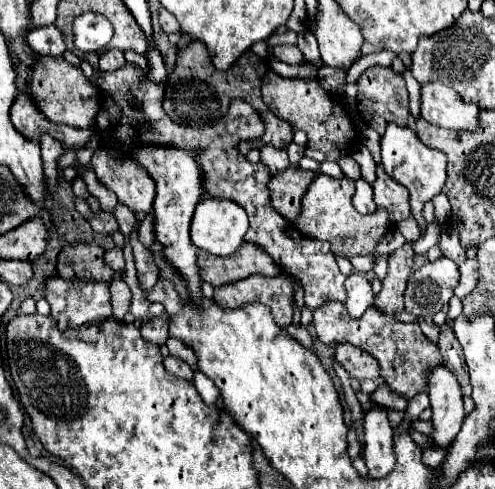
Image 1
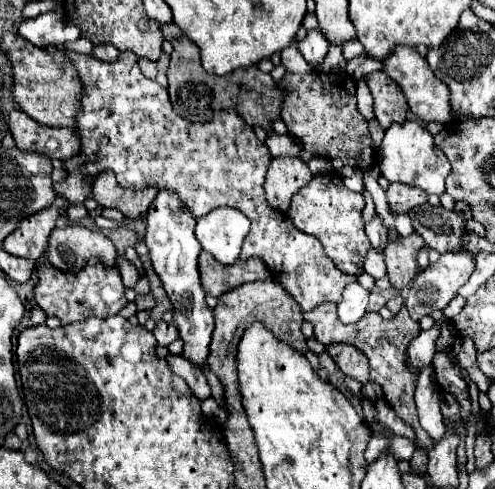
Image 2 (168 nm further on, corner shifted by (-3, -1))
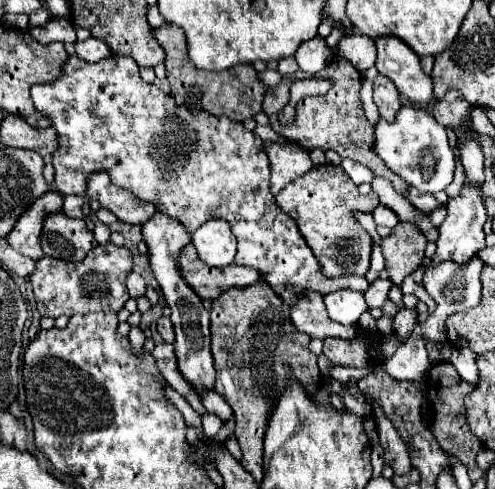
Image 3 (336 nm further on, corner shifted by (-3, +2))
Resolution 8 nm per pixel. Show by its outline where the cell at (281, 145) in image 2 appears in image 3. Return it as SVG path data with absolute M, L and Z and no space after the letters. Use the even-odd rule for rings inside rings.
M255 126L253 130L263 142L285 142L285 138L281 138L279 134L275 134L269 126Z

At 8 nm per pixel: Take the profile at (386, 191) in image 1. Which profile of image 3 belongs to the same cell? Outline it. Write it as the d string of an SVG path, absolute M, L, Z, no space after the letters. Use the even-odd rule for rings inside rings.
M409 188L407 200L409 200L415 208L419 208L421 212L425 212L425 214L429 214L429 212L433 212L433 210L437 210L437 208L443 206L443 204L439 204L439 202L435 200L435 196L431 196L431 194L421 194L421 192L415 190L415 188Z

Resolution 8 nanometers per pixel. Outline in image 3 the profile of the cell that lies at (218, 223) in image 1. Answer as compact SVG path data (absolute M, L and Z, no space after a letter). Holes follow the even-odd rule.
M209 220L193 234L193 244L197 248L199 258L207 266L223 268L233 264L235 258L235 236L227 222Z

